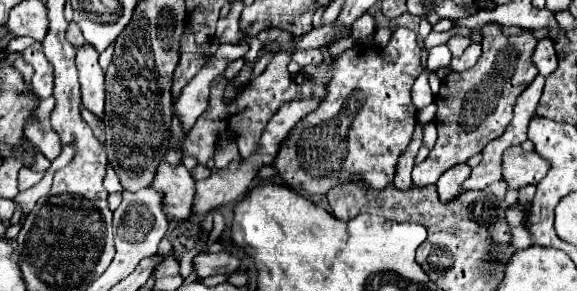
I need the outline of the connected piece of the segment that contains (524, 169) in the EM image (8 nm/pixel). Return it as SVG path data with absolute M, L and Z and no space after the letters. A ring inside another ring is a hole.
M510 147L504 153L504 181L510 189L538 185L548 169L550 163L536 151L526 153L522 151L522 147Z

